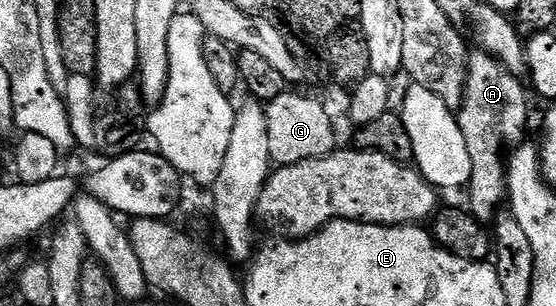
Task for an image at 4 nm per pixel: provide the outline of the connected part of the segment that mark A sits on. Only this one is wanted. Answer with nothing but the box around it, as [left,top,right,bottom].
[457,51,528,223]

